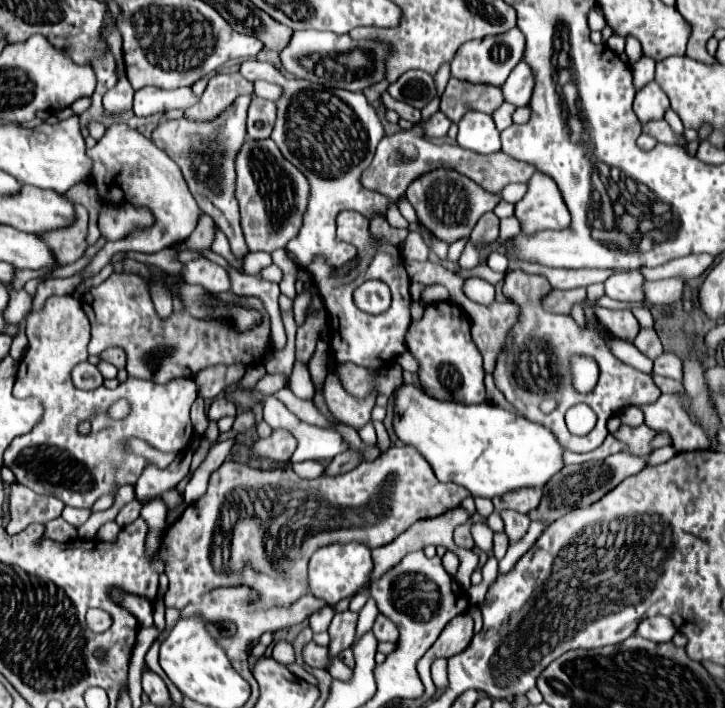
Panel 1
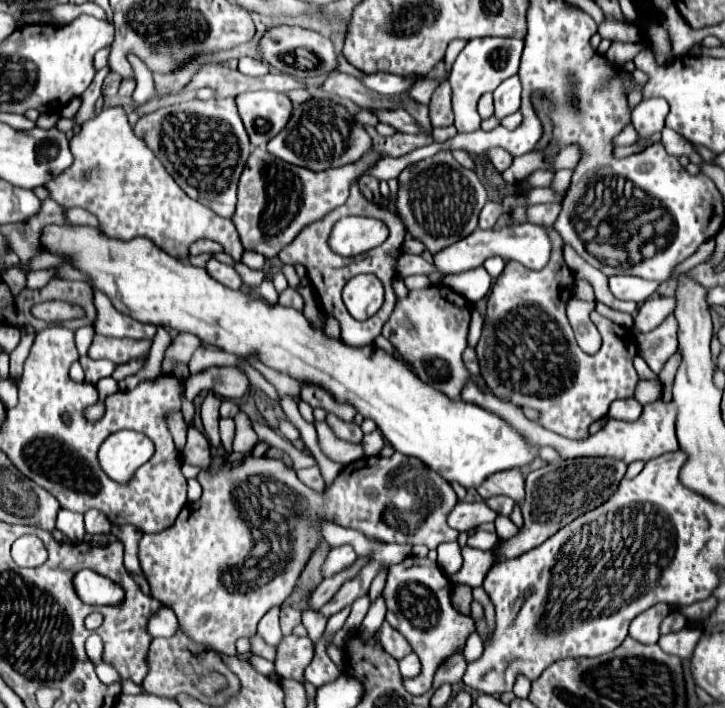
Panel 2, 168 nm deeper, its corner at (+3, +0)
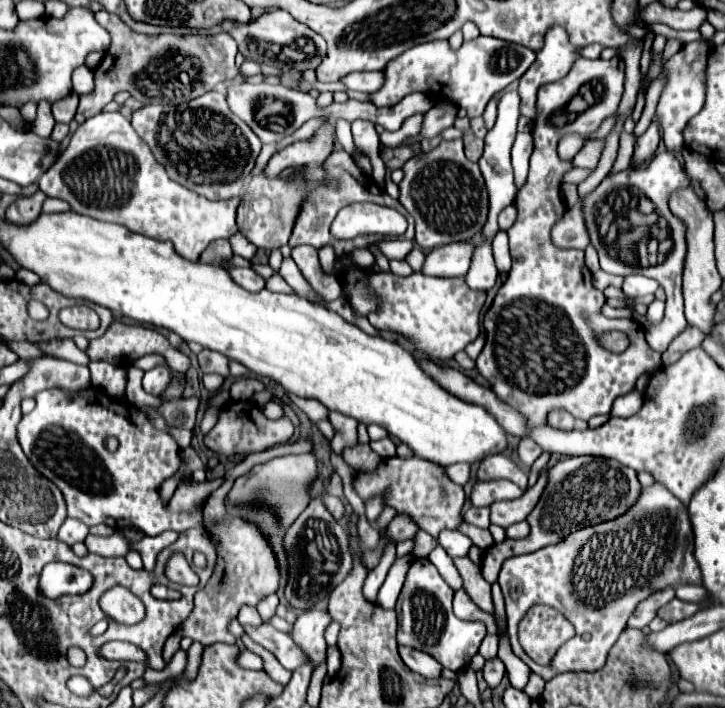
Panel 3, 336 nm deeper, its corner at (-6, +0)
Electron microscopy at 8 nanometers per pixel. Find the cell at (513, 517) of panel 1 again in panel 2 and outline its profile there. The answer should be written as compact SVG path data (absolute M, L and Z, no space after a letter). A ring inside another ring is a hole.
M507 495L489 497L489 499L485 499L485 503L487 503L491 509L495 509L499 515L505 515L505 517L509 517L509 513L513 511L513 505L515 505L515 501L511 501Z

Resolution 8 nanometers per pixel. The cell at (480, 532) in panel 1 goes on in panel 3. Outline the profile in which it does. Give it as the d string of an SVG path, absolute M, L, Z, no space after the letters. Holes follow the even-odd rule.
M486 635L482 645L480 645L480 655L484 655L486 659L494 659L498 653L498 637L496 635Z

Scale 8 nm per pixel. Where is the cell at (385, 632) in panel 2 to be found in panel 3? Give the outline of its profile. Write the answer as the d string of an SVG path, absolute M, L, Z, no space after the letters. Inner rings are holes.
M400 645L398 651L400 651L402 661L404 661L414 673L420 673L420 675L424 675L424 677L440 677L442 665L440 665L434 657L430 657L428 653L418 651L418 649L412 649L412 647L404 647L404 645Z

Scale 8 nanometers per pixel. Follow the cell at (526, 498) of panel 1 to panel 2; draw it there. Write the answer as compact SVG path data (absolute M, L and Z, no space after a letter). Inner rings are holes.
M507 469L489 475L479 487L477 493L487 499L493 495L509 495L515 501L523 501L525 497L525 477L517 469Z

